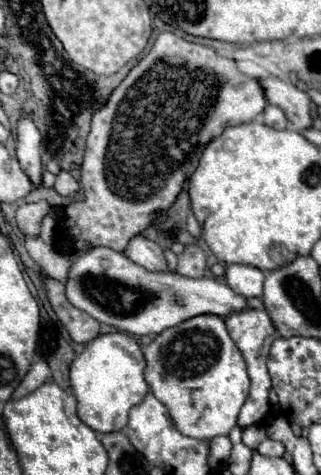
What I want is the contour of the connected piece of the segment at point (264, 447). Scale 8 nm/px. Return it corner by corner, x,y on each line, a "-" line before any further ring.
266,439
258,445
258,453
262,455
268,455
268,457
284,457
286,453
286,447
280,443
280,441
274,441
274,439

